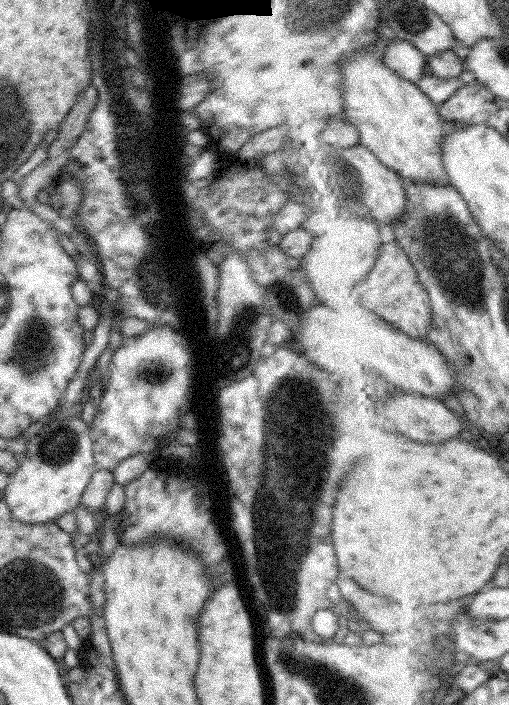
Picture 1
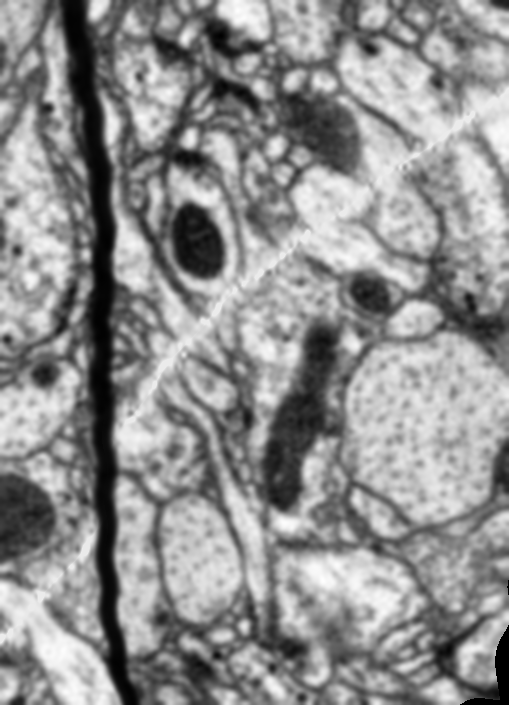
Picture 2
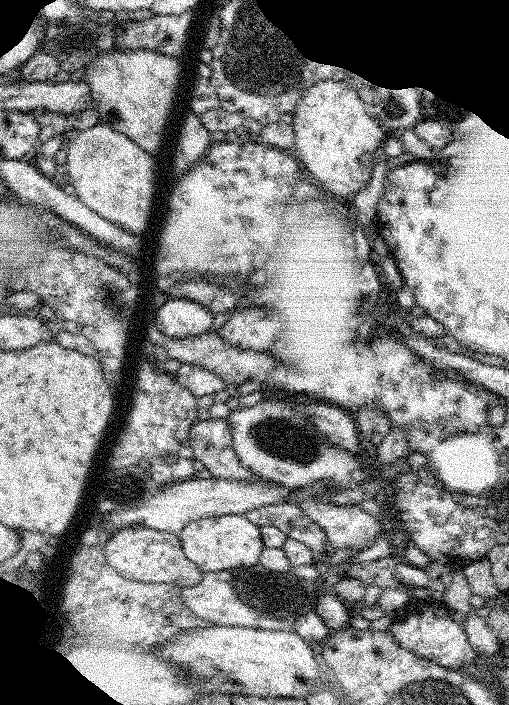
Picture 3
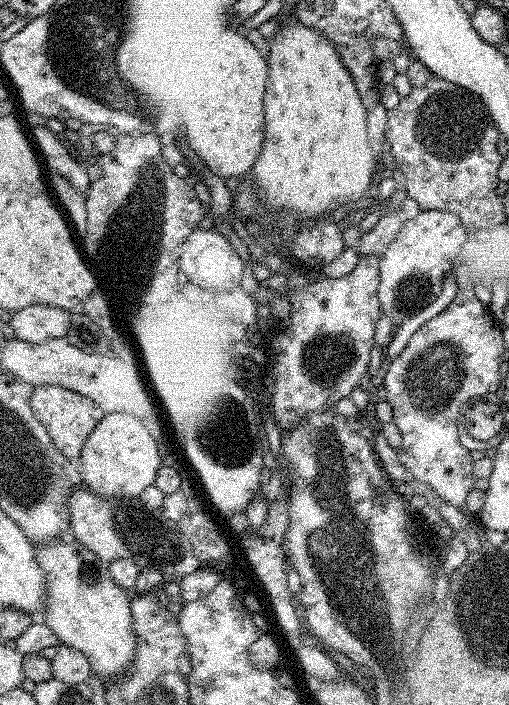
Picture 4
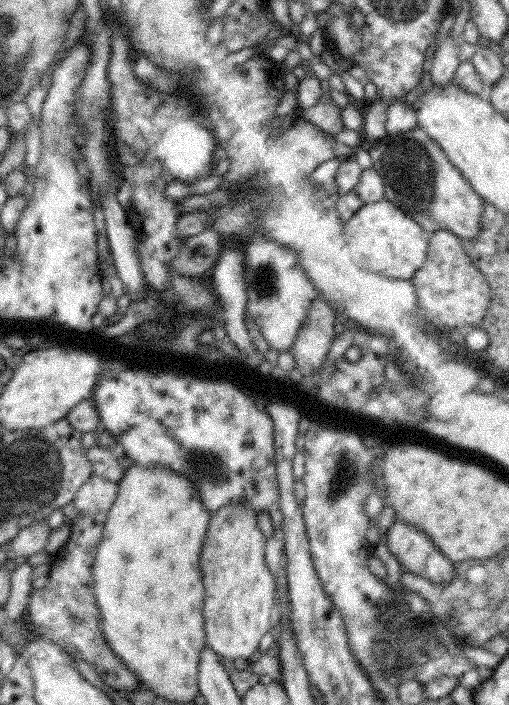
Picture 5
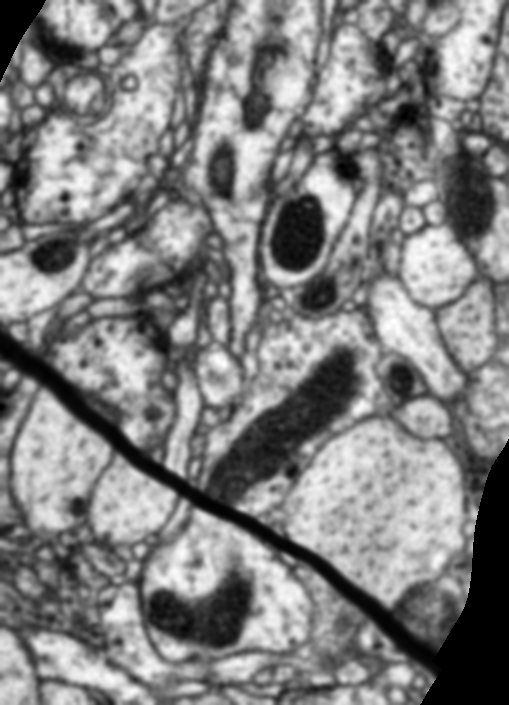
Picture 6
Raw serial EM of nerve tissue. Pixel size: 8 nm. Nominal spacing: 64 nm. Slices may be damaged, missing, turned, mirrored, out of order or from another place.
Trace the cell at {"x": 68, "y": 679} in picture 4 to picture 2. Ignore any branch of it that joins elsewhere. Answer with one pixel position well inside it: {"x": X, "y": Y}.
{"x": 374, "y": 15}

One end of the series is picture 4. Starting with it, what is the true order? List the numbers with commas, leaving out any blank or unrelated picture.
4, 1, 6, 2, 3, 5

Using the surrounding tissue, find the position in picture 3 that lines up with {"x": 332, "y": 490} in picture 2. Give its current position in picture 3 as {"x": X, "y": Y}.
{"x": 70, "y": 325}

